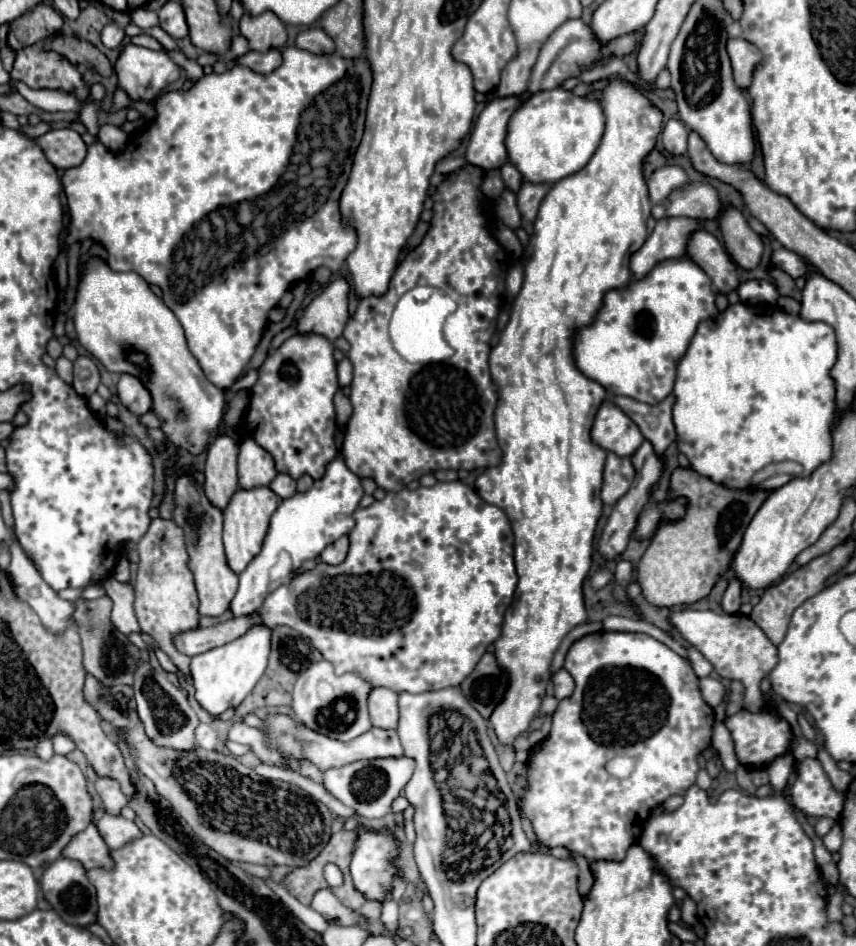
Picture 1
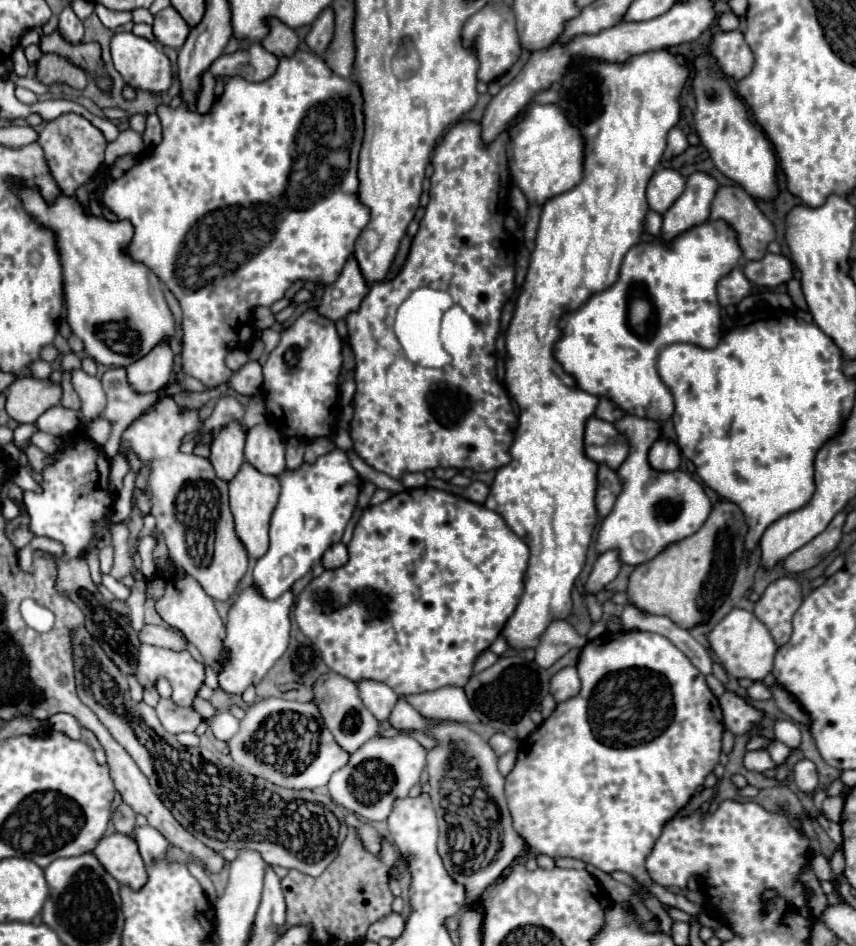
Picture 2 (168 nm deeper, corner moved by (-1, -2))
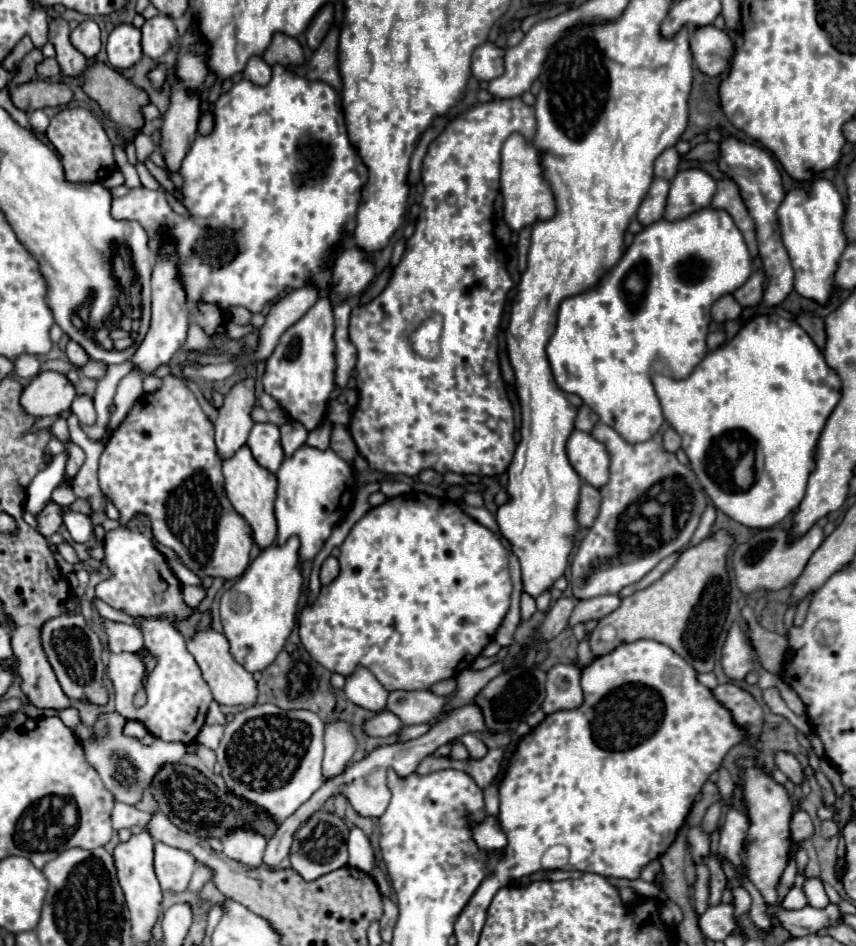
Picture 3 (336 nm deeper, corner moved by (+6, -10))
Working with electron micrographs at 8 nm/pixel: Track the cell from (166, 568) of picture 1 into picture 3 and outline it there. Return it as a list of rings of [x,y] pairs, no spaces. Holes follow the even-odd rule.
[[[212,628],[196,630],[196,634],[188,640],[188,650],[194,656],[200,672],[202,672],[202,678],[210,686],[210,690],[214,694],[214,700],[218,704],[226,704],[226,706],[246,704],[246,706],[252,706],[256,702],[256,682],[254,682],[254,676],[250,672],[246,672],[242,666],[238,666],[238,662],[232,658],[230,644],[228,644],[224,634],[212,630]]]

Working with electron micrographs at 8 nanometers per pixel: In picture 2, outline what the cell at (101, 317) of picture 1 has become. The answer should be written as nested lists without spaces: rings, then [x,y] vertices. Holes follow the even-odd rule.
[[[7,178],[11,190],[21,198],[25,212],[43,228],[55,234],[61,266],[63,266],[63,292],[67,306],[67,322],[77,338],[83,340],[85,352],[105,366],[129,366],[143,358],[155,344],[171,338],[175,354],[181,352],[175,340],[175,320],[165,302],[161,280],[145,266],[135,262],[129,254],[129,242],[133,236],[133,224],[127,220],[109,222],[103,216],[87,214],[77,196],[57,194],[53,202],[47,202],[39,188],[25,186],[23,180]],[[125,320],[137,334],[121,334],[121,348],[109,348],[97,328],[105,322]]]

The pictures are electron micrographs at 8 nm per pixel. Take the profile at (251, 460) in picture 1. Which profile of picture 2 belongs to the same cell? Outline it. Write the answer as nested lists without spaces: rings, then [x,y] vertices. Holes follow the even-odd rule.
[[[263,422],[249,428],[245,460],[263,474],[279,476],[285,470],[285,440],[273,424]]]

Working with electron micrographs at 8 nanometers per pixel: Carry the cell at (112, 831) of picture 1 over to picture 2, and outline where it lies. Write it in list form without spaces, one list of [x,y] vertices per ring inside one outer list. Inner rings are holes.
[[[151,826],[135,828],[131,836],[137,840],[139,852],[147,864],[155,864],[155,860],[163,860],[169,852],[169,846],[171,846],[169,840]]]

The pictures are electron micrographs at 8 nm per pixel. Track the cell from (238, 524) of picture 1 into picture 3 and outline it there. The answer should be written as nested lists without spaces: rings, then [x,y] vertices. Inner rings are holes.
[[[248,446],[240,448],[240,452],[236,452],[236,456],[224,460],[222,472],[224,472],[224,480],[226,480],[226,496],[228,496],[230,504],[234,506],[234,510],[250,526],[254,544],[260,550],[272,546],[276,542],[276,520],[272,516],[274,498],[276,498],[276,476],[270,472],[264,472],[264,468],[260,468],[256,464],[256,460],[252,460]]]

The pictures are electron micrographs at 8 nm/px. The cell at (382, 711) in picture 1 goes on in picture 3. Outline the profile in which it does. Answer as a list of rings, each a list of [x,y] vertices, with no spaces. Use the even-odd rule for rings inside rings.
[[[358,668],[352,676],[346,678],[344,694],[350,702],[370,712],[382,712],[388,700],[388,692],[384,690],[384,686],[366,668]]]

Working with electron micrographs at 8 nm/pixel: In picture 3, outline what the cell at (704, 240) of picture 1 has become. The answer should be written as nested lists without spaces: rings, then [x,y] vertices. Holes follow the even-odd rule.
[[[724,294],[720,300],[716,300],[716,304],[712,306],[712,320],[716,320],[718,324],[726,322],[726,320],[734,320],[738,318],[742,312],[742,306],[734,300],[732,294]]]

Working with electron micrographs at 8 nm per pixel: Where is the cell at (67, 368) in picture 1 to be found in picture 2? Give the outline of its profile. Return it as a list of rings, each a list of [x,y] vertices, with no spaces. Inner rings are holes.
[[[73,370],[73,388],[81,398],[81,412],[89,420],[97,420],[105,408],[105,392],[95,376],[87,376],[83,370]]]

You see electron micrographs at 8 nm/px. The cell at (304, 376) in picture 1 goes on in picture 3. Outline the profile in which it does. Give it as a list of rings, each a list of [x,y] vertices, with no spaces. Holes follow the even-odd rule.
[[[320,298],[296,324],[292,324],[282,336],[272,356],[266,360],[262,374],[264,392],[270,394],[288,418],[298,420],[308,432],[318,428],[326,416],[330,392],[334,390],[334,318],[328,298]]]

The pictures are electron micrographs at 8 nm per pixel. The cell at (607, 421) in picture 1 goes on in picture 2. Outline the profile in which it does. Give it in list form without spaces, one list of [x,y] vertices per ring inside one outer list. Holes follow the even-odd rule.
[[[591,416],[585,426],[585,454],[589,460],[597,464],[607,464],[609,468],[619,468],[627,454],[629,444],[623,434],[617,432],[617,428],[609,422],[601,422],[599,418]]]

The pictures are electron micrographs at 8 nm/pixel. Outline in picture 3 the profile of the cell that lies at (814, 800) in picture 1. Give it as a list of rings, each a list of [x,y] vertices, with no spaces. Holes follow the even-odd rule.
[[[778,752],[778,754],[776,754],[776,766],[778,766],[794,784],[802,784],[804,772],[802,772],[802,766],[800,766],[800,762],[796,760],[796,756],[786,754],[786,752]]]

